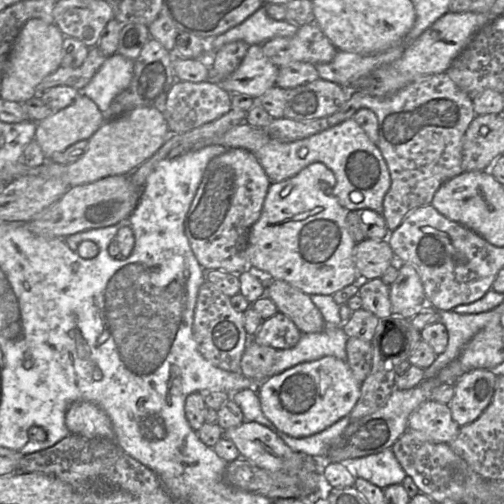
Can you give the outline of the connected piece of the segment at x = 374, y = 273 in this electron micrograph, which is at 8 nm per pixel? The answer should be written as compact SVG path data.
M366 238L356 244L354 262L362 280L373 280L381 278L391 265L397 263L397 259L387 239Z

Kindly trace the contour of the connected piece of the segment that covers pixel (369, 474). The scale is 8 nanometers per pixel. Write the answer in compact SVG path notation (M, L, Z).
M392 449L355 458L348 462L357 478L362 478L384 489L390 485L400 484L407 476Z

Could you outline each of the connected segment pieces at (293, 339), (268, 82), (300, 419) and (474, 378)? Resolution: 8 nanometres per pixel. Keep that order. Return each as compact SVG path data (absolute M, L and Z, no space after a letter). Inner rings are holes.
M277 312L267 320L263 320L258 331L250 340L276 350L290 349L300 340L302 333L286 315Z
M251 45L236 70L222 80L211 79L221 89L244 94L255 100L276 86L278 69L263 53L262 45Z
M325 356L315 361L297 364L282 373L262 381L256 390L263 414L281 432L294 437L311 436L348 416L361 395L361 383L354 377L347 361Z
M475 369L455 382L455 394L447 405L460 427L475 421L488 407L500 371L503 370Z

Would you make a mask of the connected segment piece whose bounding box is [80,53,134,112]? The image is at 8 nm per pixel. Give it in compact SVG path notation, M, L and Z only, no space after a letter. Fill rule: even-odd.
M115 53L107 57L91 81L80 90L80 93L89 97L101 112L105 112L113 99L130 85L133 70L133 60Z

